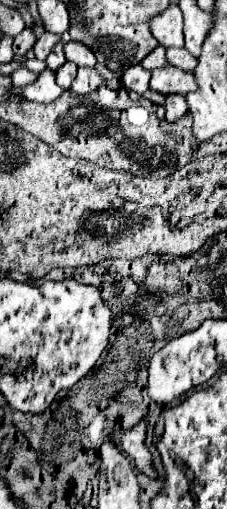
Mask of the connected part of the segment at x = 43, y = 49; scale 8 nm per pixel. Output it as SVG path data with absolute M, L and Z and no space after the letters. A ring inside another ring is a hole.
M43 32L43 36L37 40L35 44L35 56L37 58L47 58L47 54L51 52L51 48L61 40L61 34L53 34L53 32Z

